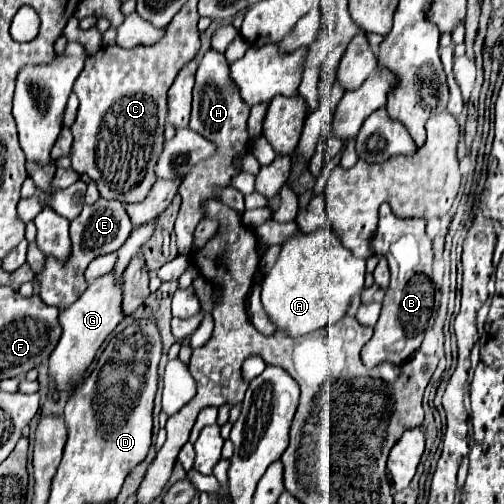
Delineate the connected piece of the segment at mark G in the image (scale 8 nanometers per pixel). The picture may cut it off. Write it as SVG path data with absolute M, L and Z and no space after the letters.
M114 271L106 273L104 277L98 277L94 283L88 285L88 289L80 295L80 299L76 303L72 303L68 309L60 311L62 337L50 355L50 377L54 379L56 387L68 389L72 383L76 383L84 377L88 365L94 361L96 351L100 349L100 345L106 341L106 337L114 331L114 327L122 319L124 319L122 279L118 281L114 277Z

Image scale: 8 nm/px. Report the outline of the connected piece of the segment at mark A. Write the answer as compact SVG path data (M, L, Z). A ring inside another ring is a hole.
M330 227L316 229L314 233L296 233L290 239L286 239L280 247L282 249L276 263L270 271L266 271L262 279L262 305L276 329L284 329L290 337L300 337L342 319L346 315L350 299L354 295L360 295L360 291L364 289L364 259L354 257L352 251L340 243L340 239Z

